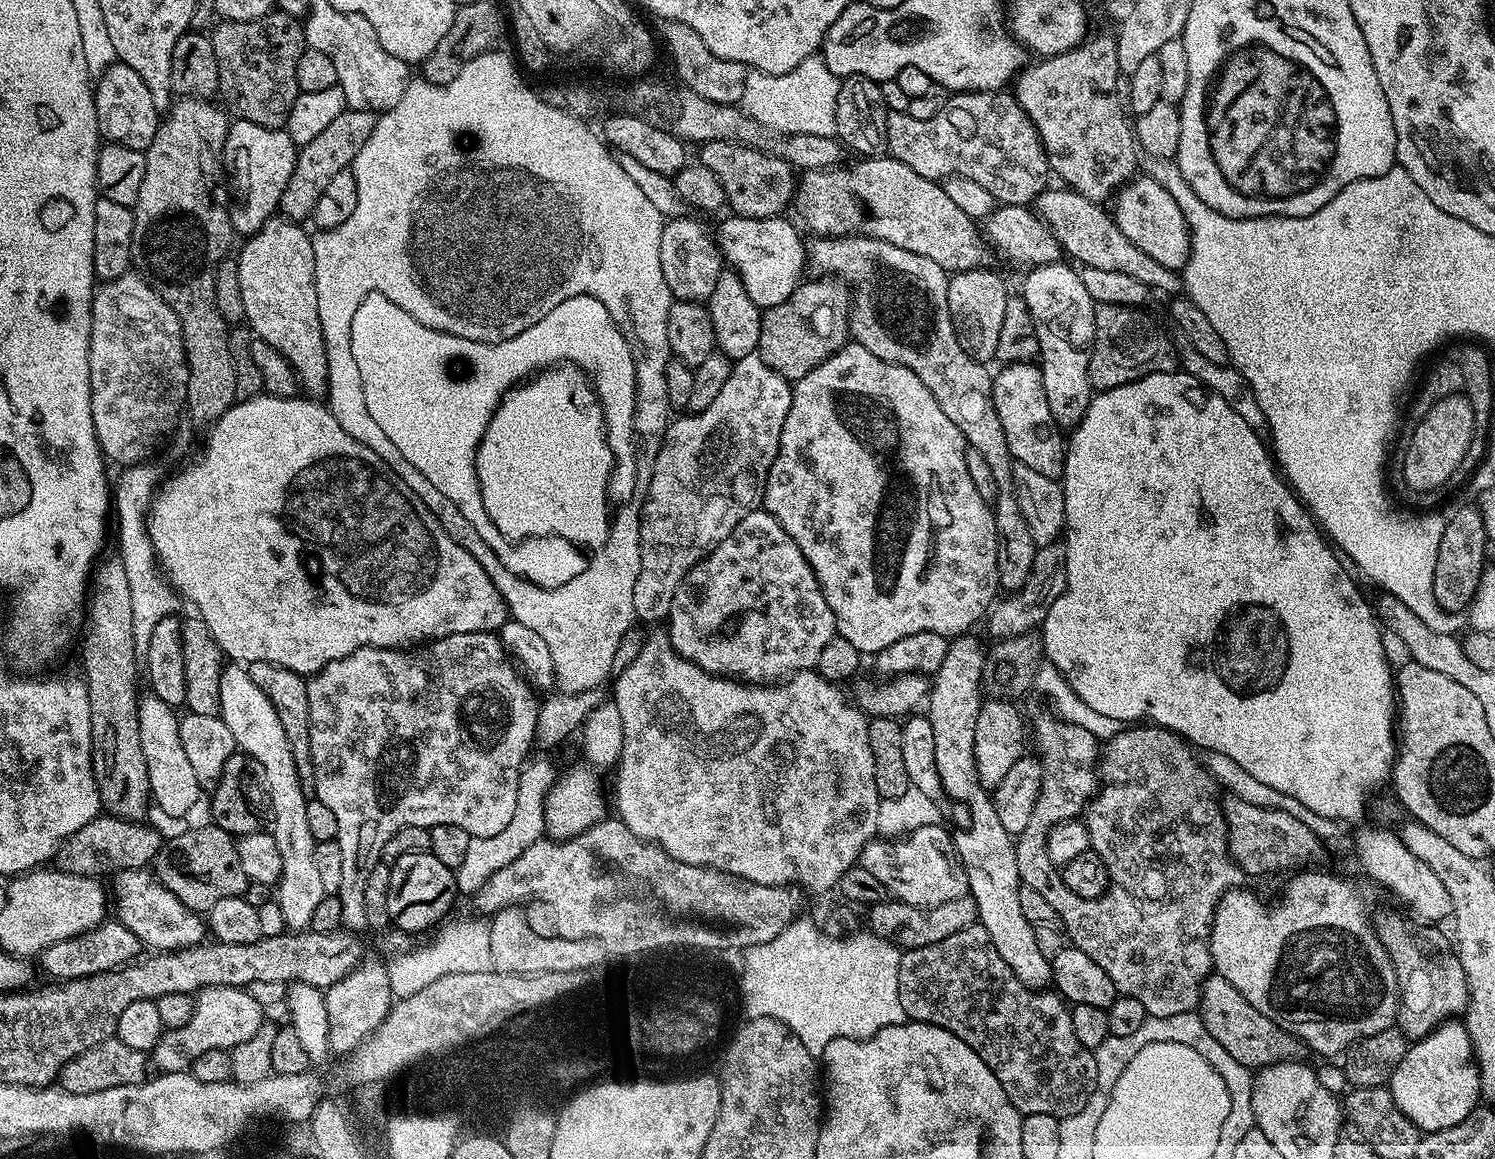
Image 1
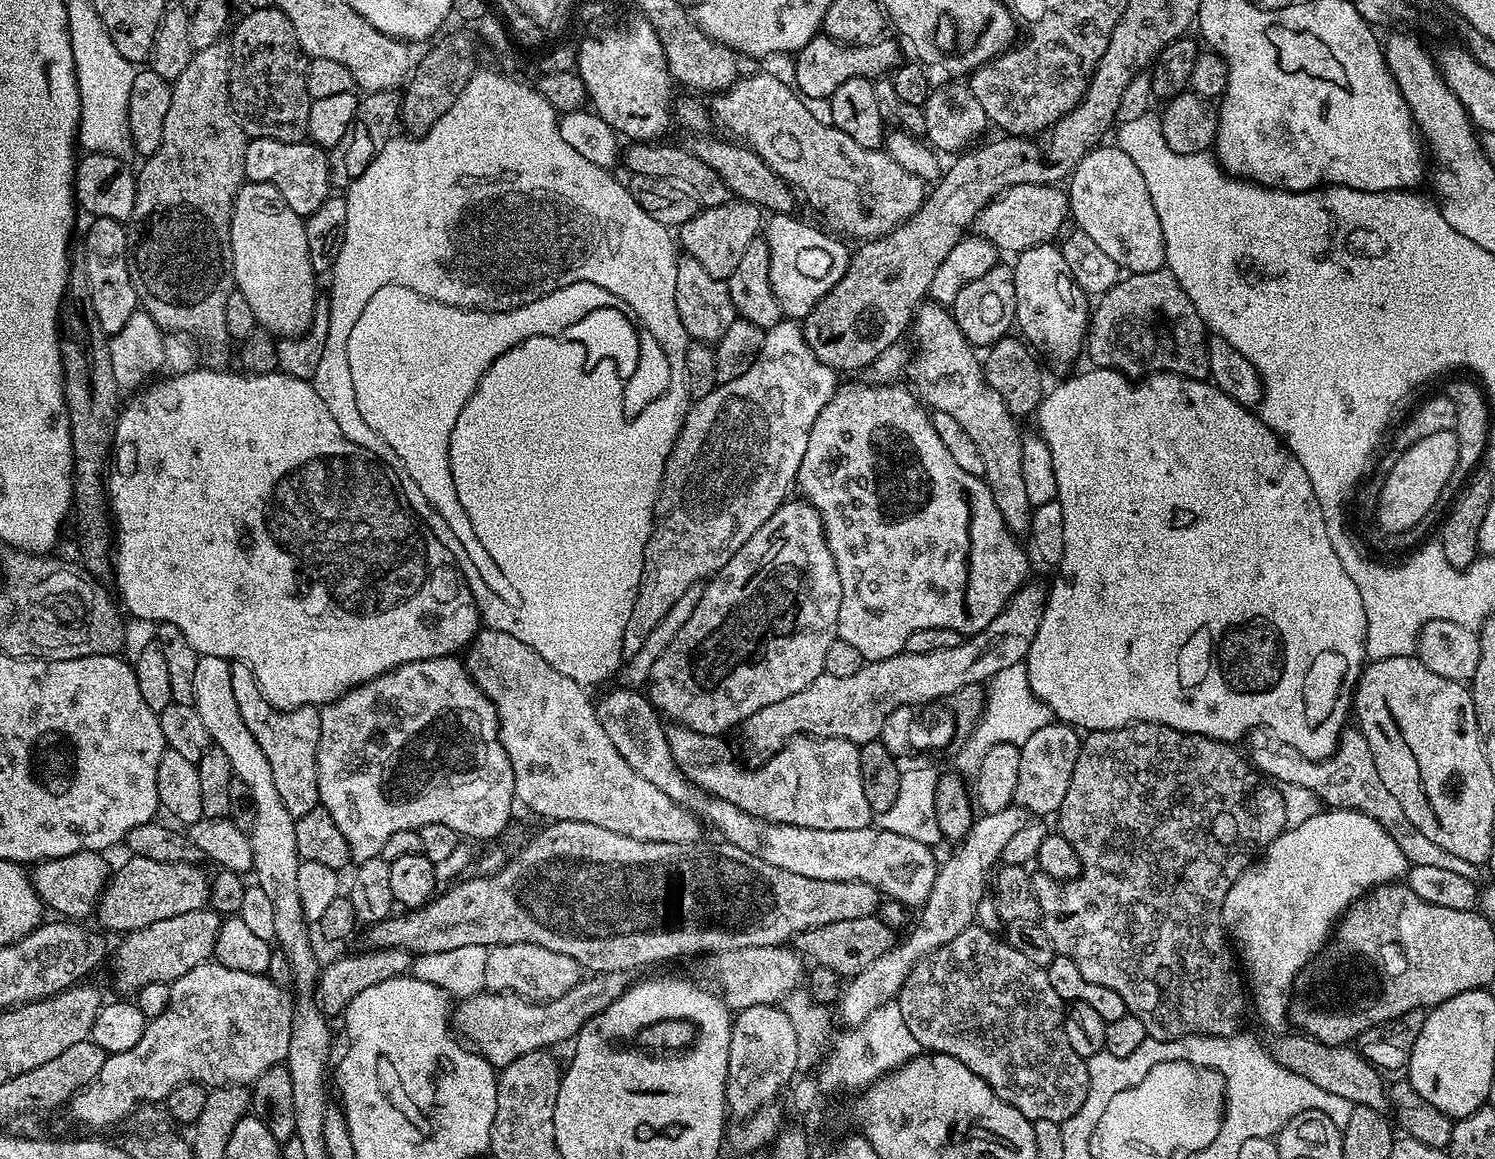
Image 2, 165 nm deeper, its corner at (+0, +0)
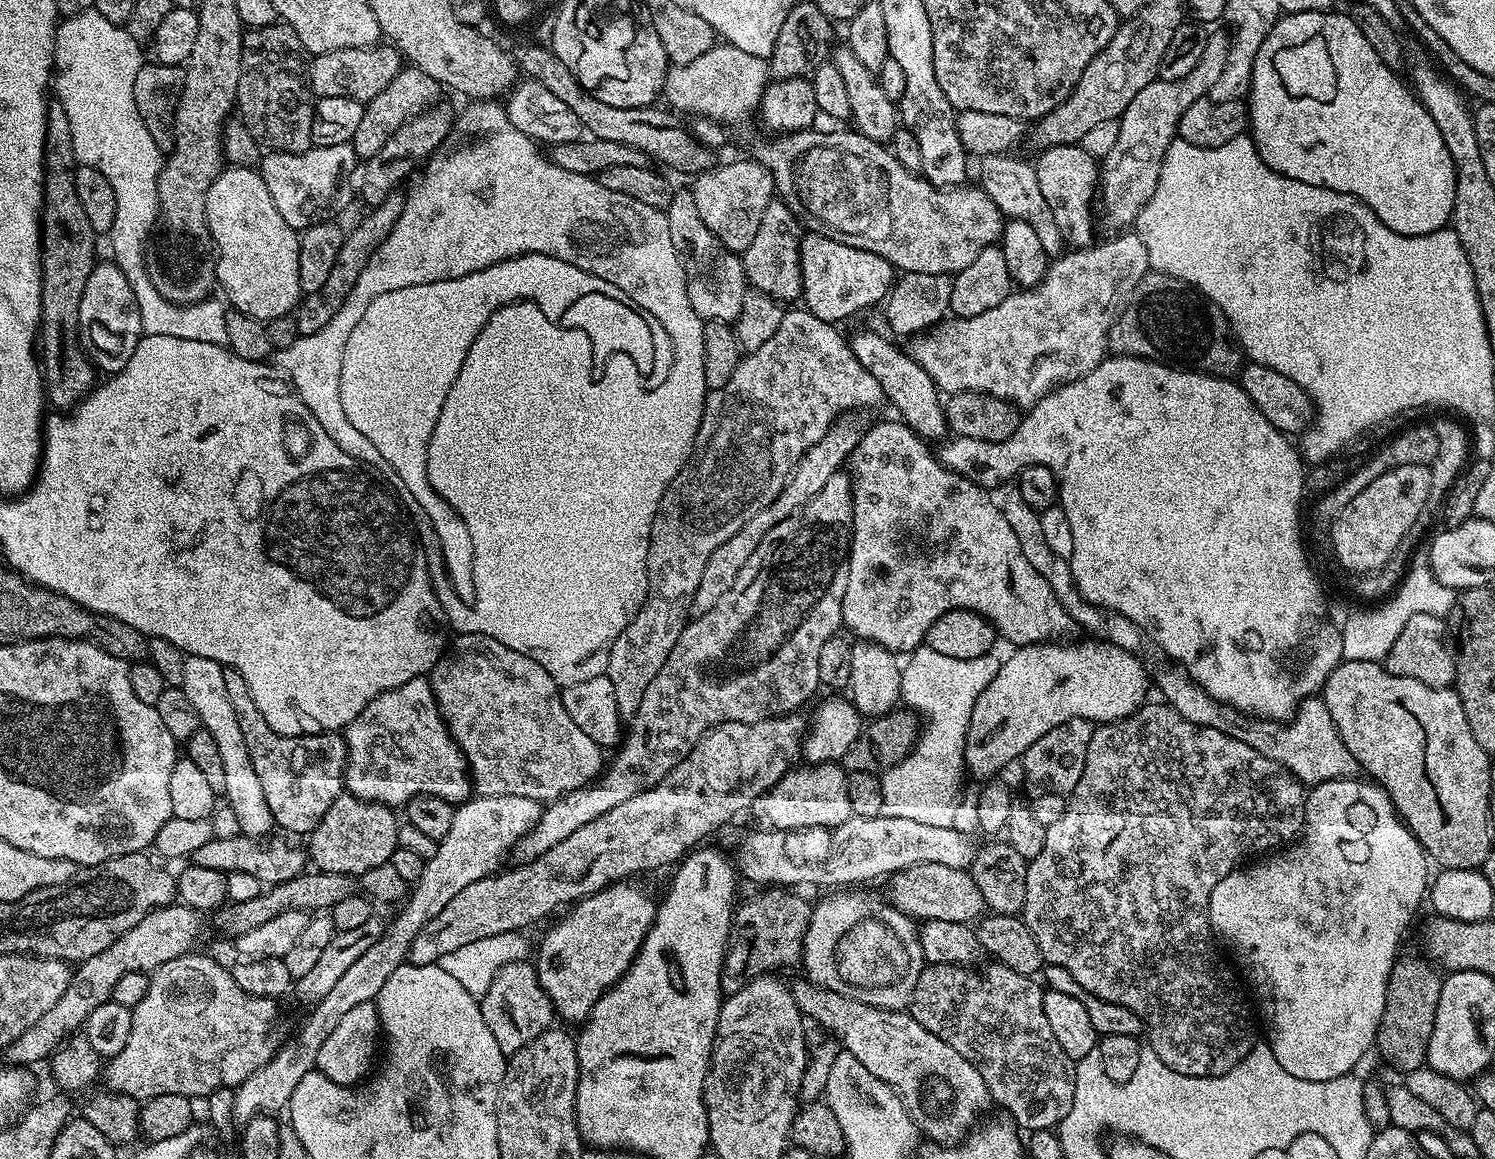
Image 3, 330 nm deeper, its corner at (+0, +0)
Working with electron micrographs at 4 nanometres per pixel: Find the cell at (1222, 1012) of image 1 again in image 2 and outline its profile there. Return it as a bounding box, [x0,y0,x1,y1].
[1270,1035,1389,1114]

